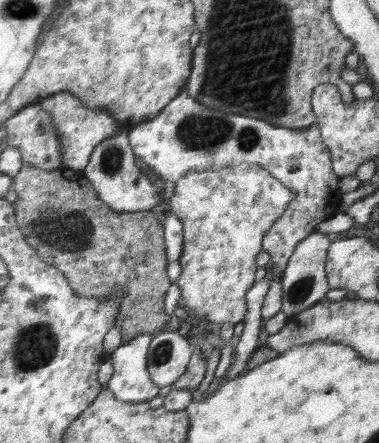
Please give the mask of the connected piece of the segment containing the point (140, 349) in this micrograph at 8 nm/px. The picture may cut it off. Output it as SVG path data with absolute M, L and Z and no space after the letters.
M144 333L136 336L134 340L130 340L128 343L120 344L114 352L110 353L113 374L105 383L105 387L111 390L120 401L148 402L158 396L160 387L152 380L146 365L152 339L154 339L153 334Z

